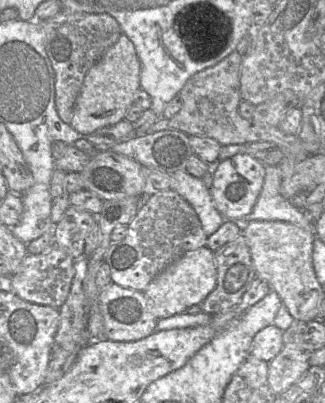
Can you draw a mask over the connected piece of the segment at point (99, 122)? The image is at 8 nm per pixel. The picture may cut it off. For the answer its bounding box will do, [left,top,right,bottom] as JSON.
[71,34,141,135]

